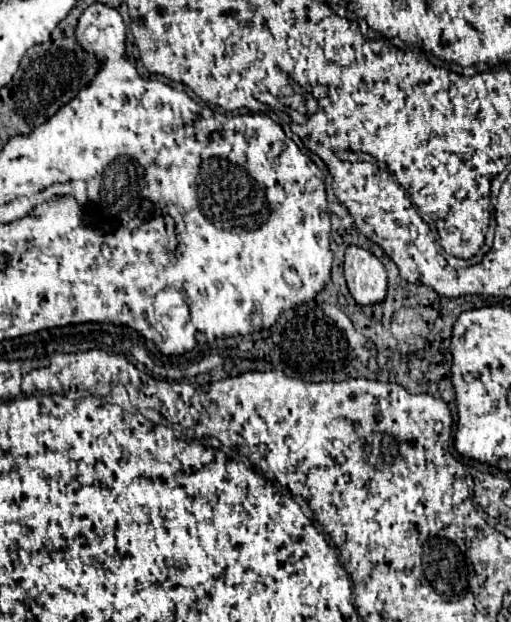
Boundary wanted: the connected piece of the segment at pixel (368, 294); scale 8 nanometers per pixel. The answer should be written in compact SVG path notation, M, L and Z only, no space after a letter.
M348 246L344 258L344 276L352 298L358 304L378 304L386 298L384 264L360 246Z

